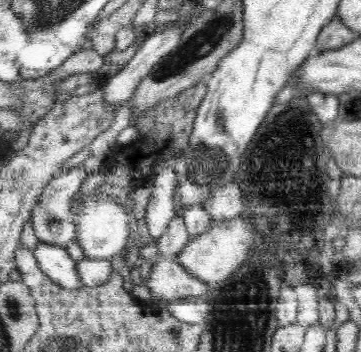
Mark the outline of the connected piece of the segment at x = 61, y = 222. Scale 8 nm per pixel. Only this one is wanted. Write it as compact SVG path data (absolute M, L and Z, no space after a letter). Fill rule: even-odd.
M79 165L77 168L69 168L67 172L59 172L45 189L41 192L37 205L33 208L32 218L29 220L35 227L37 238L43 243L65 246L68 242L75 240L76 226L73 225L73 213L71 206L75 200L75 194L79 192L81 184L87 180L88 175Z

